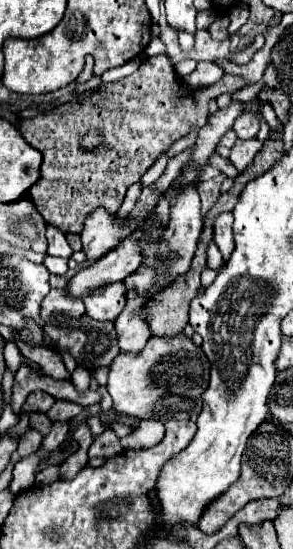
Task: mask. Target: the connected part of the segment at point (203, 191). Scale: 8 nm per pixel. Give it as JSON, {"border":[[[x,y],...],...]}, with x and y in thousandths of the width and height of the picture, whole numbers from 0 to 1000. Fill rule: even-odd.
{"border":[[[741,319],[734,326],[713,326],[713,330],[693,330],[679,333],[679,355],[686,355],[686,388],[700,393],[700,388],[734,373],[734,366],[747,362],[754,355],[754,333],[768,330],[768,319]]]}

